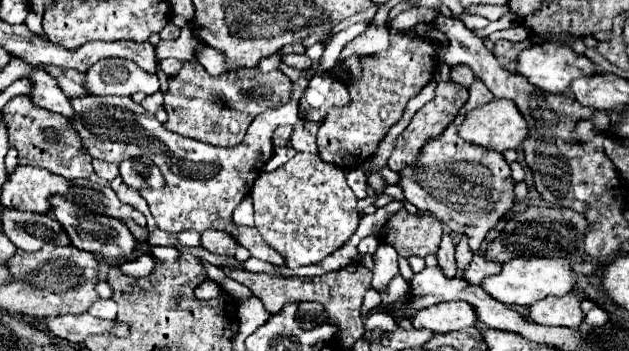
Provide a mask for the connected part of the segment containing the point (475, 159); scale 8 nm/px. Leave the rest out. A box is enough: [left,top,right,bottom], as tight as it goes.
[400,79,516,251]

